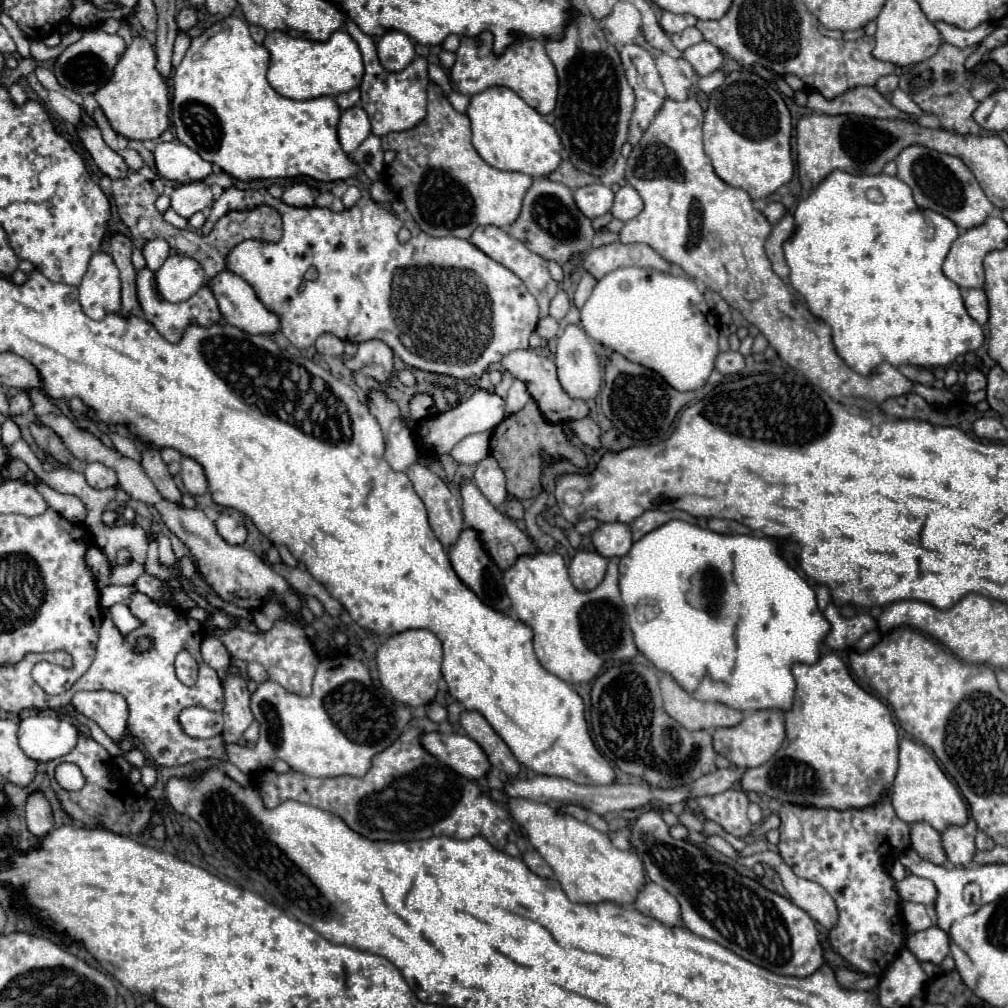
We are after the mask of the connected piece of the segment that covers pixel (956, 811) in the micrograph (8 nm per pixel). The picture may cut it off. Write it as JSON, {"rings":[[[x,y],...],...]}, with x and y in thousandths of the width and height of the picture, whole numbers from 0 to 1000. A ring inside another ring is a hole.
{"rings":[[[893,733],[891,741],[893,741],[891,767],[887,771],[883,789],[889,809],[899,816],[909,816],[909,814],[923,816],[929,824],[937,824],[940,818],[956,818],[960,813],[960,803],[956,799],[956,793],[950,781],[942,777],[942,773],[931,761],[927,749],[905,733]]]}

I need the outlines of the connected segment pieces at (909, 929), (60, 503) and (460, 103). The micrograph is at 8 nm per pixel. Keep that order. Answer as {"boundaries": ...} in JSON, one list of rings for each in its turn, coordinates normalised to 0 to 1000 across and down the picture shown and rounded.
{"boundaries":[[[[897,894],[895,896],[895,906],[897,906],[897,912],[899,912],[899,928],[921,922],[925,918],[925,914],[923,914],[923,910],[919,906],[919,900],[913,898],[913,896]]],[[[44,477],[34,479],[34,483],[36,483],[36,487],[38,487],[40,491],[44,491],[44,493],[46,493],[48,501],[50,501],[52,505],[56,505],[58,509],[60,509],[60,507],[67,507],[67,509],[69,509],[69,503],[83,503],[75,493],[60,491],[58,487],[54,487],[54,485],[52,485],[50,481],[46,481]]],[[[448,92],[448,94],[444,94],[444,98],[446,98],[446,102],[448,102],[448,106],[450,106],[452,110],[462,112],[462,108],[464,108],[464,100],[466,100],[466,96],[464,96],[464,94]]]]}

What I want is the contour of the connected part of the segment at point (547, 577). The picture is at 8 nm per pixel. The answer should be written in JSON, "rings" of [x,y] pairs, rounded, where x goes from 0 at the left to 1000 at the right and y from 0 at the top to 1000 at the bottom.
{"rings":[[[554,549],[516,553],[500,566],[500,580],[508,596],[508,606],[530,626],[530,648],[536,660],[562,678],[585,678],[593,672],[601,656],[615,658],[631,652],[633,644],[627,636],[627,624],[615,594],[611,553],[605,555],[599,576],[587,586],[573,586],[567,580],[562,559]]]}

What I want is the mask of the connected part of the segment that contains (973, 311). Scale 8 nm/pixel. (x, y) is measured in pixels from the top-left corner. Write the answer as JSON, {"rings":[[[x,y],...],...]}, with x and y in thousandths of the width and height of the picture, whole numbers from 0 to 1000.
{"rings":[[[962,287],[956,295],[956,303],[960,307],[960,313],[966,318],[970,318],[972,322],[980,318],[980,299],[978,299],[976,287]]]}

